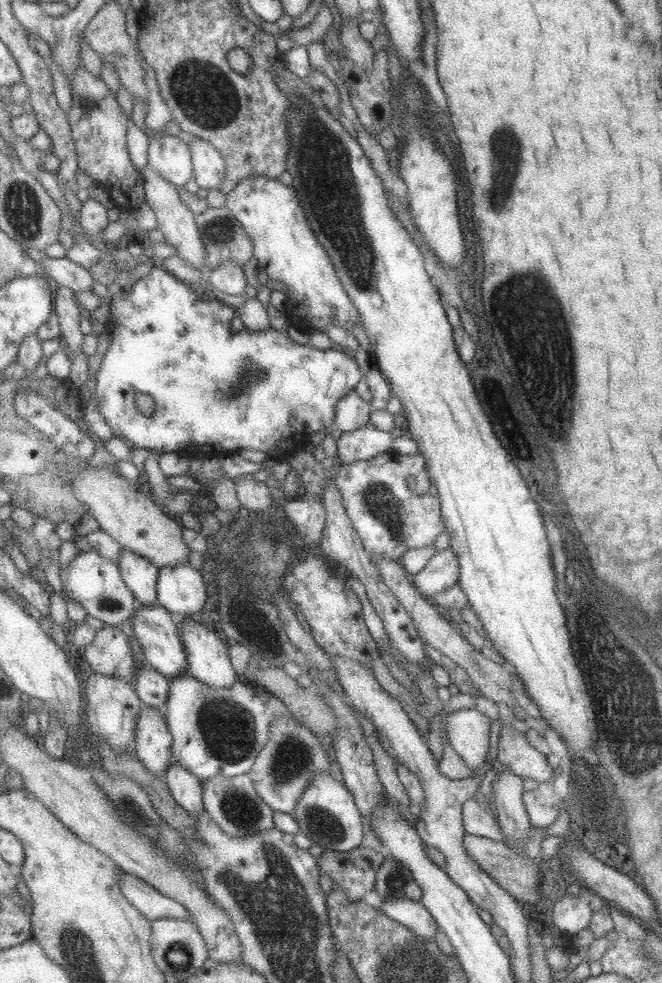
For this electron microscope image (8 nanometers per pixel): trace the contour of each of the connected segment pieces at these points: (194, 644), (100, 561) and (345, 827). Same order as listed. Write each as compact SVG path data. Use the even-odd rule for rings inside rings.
M185 619L184 623L179 623L181 635L189 661L189 672L193 673L205 684L210 684L215 688L232 687L239 680L238 672L234 669L232 658L230 657L230 643L227 638L214 627L206 628L205 624L196 622L195 619Z
M94 548L85 552L79 551L71 561L59 568L59 575L64 595L82 604L89 615L105 625L123 626L123 622L134 616L140 606L134 592L123 578L120 564L104 557Z
M319 774L313 784L303 792L298 806L292 814L299 823L300 830L324 850L351 852L361 847L365 836L363 813L356 803L356 798L343 781L337 780L333 774Z

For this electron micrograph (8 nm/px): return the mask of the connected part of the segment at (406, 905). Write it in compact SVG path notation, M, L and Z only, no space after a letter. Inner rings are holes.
M390 898L380 906L387 916L410 928L417 936L436 942L440 926L431 911L422 903L409 898Z

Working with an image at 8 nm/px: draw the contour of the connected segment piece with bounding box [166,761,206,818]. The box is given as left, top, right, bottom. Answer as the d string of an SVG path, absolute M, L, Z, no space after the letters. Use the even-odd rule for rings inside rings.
M176 761L167 770L166 782L175 800L192 815L206 812L203 782Z

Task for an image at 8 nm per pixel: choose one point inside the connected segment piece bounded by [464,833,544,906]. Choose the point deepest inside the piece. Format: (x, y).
(519, 875)

